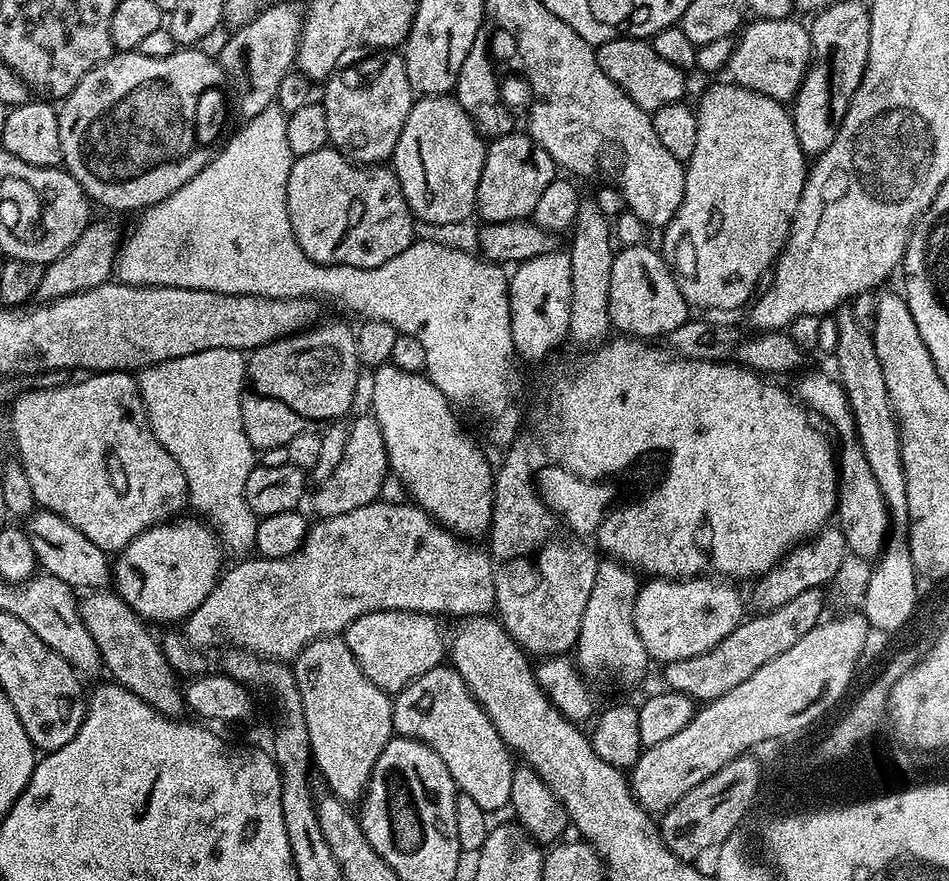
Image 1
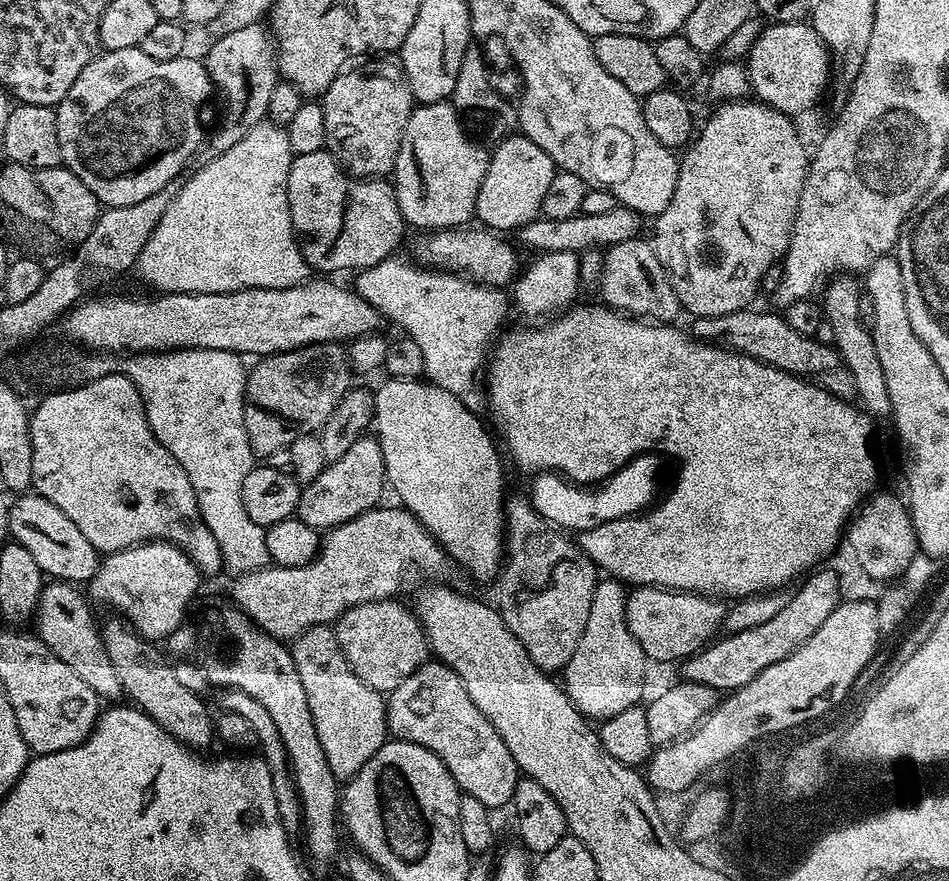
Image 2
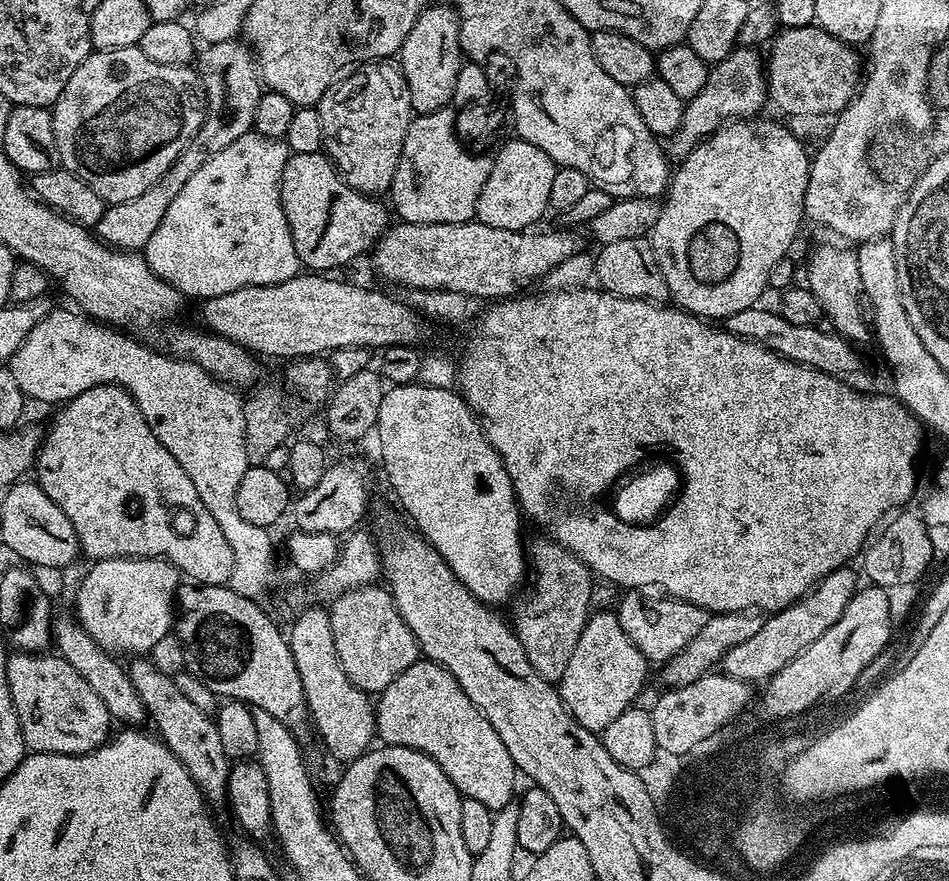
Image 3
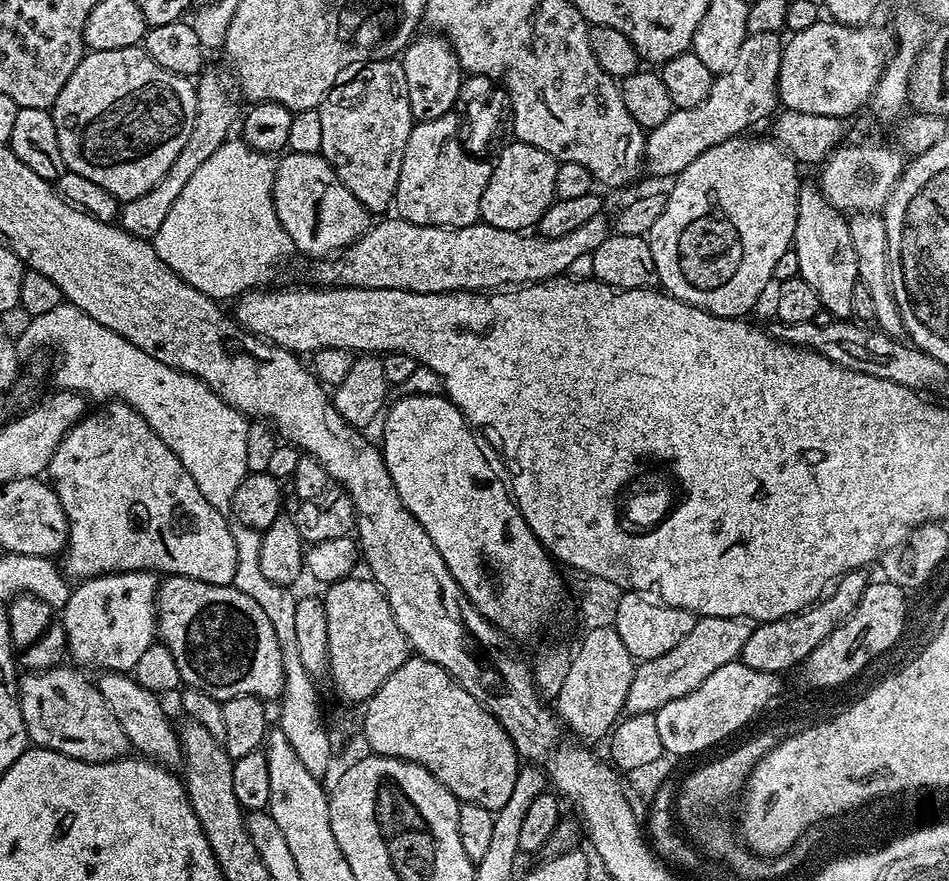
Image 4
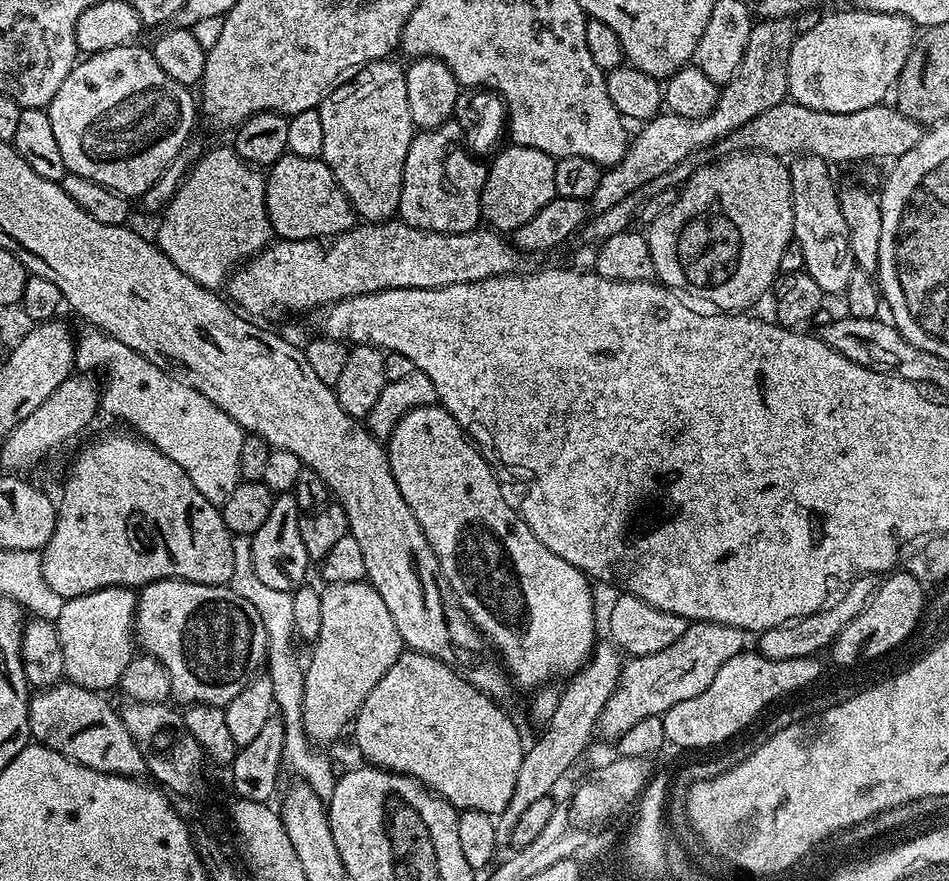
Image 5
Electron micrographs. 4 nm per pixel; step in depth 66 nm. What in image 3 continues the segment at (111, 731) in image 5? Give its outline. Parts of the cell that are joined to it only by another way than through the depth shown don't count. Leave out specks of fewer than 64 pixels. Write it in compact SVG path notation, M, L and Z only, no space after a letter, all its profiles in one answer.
M13 651L8 658L6 678L10 686L10 698L14 702L14 710L18 714L18 722L22 730L24 747L29 753L53 752L67 756L81 756L83 752L93 752L109 739L108 727L114 724L111 714L106 710L106 702L90 690L90 682L70 666L59 654L37 654L34 652Z

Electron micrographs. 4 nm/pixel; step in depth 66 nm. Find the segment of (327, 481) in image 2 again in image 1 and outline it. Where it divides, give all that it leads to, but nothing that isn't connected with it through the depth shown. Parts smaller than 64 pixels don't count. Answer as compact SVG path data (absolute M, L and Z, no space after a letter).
M367 415L351 421L346 438L346 454L342 462L338 462L338 470L334 470L334 474L330 474L330 478L326 478L326 482L315 489L317 492L312 496L312 508L317 512L317 517L350 514L350 510L358 510L358 506L366 506L381 499L384 479L390 476L386 442L375 415Z

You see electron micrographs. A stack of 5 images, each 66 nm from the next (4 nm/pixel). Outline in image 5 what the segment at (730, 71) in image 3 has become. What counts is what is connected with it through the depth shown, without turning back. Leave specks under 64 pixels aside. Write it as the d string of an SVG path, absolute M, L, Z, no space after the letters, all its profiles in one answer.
M757 19L750 30L750 42L746 42L746 54L742 54L742 62L738 66L736 76L728 84L720 89L720 97L710 114L702 118L682 118L673 112L665 111L663 114L654 117L643 125L640 133L631 137L628 152L619 163L612 165L601 175L598 186L594 194L590 197L590 208L593 213L602 210L610 210L610 206L615 206L617 202L622 202L622 198L639 193L639 188L647 189L658 174L666 174L666 170L674 170L678 162L682 162L686 157L707 149L715 145L716 141L723 136L729 136L738 126L744 126L763 114L765 110L770 110L770 106L778 106L782 101L789 99L788 94L788 63L790 62L790 49L796 40L797 32L791 19L766 20Z

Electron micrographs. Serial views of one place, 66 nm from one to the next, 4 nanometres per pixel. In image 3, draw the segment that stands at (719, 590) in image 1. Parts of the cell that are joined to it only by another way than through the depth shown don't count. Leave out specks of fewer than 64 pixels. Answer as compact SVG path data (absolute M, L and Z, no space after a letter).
M628 590L621 596L624 597L621 598L620 605L615 605L614 608L618 622L622 630L626 630L626 638L630 638L630 642L634 642L634 646L638 646L640 653L650 662L667 662L686 650L686 646L690 646L690 642L698 638L698 630L702 630L702 626L706 626L708 621L709 613L685 600L665 598L660 594L645 594L640 590Z

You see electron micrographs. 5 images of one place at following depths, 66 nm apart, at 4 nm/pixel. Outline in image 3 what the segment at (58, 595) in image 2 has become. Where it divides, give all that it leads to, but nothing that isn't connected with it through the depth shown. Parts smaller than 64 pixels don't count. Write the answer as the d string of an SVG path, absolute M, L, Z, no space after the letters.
M57 615L52 625L52 635L54 637L54 648L62 659L70 662L86 682L90 682L90 690L106 702L106 710L111 714L113 721L119 722L124 726L140 726L143 720L146 720L146 713L142 704L142 698L134 690L134 682L130 682L128 669L122 663L119 664L117 657L106 650L102 650L90 634L79 624L75 615L68 616Z

